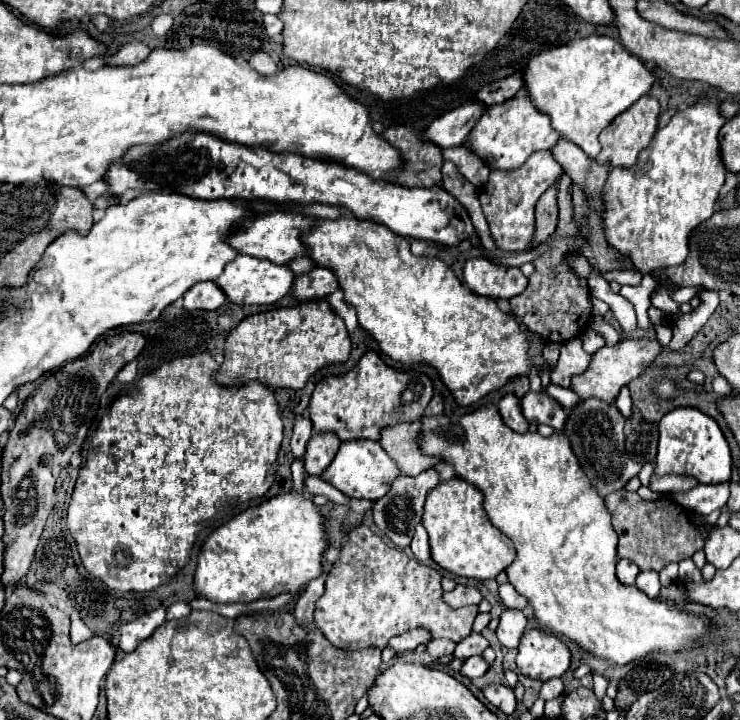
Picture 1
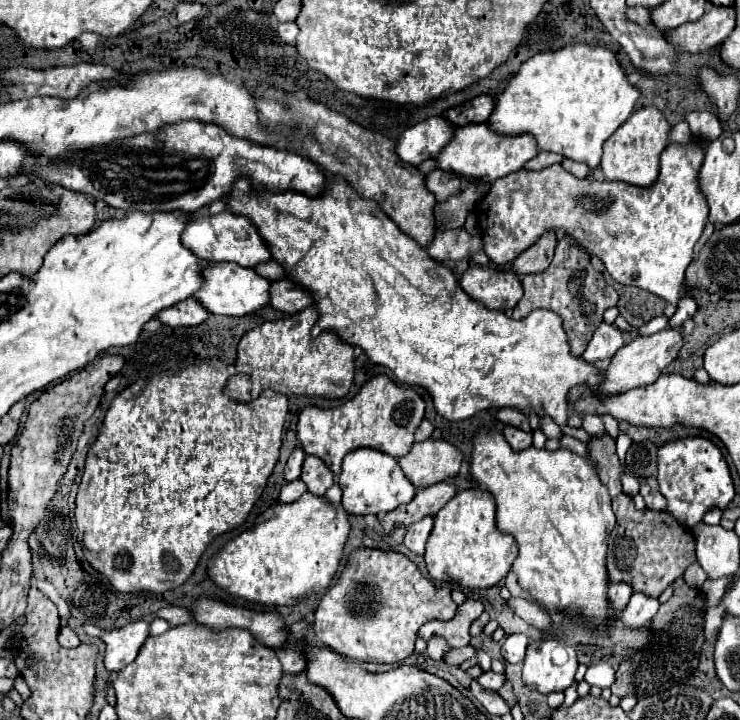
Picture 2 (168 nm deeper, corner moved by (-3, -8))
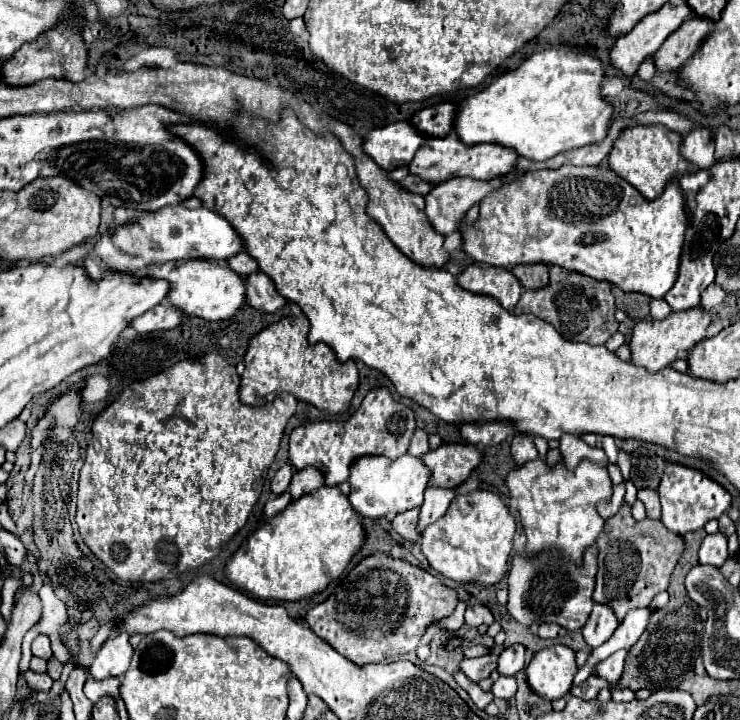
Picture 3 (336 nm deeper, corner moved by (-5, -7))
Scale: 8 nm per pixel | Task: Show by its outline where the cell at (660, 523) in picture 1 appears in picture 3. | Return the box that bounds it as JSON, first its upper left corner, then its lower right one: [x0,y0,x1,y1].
[593,504,683,622]

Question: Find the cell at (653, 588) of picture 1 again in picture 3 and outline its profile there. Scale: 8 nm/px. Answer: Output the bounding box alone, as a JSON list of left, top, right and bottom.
[573,608,651,684]

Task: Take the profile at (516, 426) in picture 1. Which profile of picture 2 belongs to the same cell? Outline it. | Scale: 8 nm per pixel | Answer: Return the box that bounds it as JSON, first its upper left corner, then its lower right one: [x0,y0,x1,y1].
[503,425,531,451]

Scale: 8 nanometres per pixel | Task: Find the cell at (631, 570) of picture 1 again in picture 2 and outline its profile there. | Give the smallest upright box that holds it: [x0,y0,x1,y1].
[609,581,633,609]

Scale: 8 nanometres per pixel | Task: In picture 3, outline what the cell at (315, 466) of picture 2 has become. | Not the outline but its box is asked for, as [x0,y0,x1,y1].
[287,468,323,500]

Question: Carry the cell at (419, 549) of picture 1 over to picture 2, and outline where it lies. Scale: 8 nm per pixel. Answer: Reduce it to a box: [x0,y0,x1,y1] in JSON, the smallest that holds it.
[405,517,433,555]

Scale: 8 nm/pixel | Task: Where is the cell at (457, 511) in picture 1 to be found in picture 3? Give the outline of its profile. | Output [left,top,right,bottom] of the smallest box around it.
[421,490,515,586]

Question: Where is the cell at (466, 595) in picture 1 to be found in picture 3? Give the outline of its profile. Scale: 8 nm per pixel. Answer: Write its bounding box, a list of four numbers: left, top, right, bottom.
[465,604,495,628]

